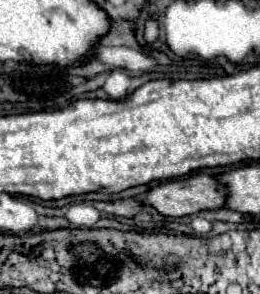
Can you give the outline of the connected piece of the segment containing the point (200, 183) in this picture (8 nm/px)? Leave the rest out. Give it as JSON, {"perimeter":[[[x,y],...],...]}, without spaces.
{"perimeter":[[[198,173],[152,187],[142,203],[154,207],[164,217],[184,217],[222,207],[224,187],[212,175]]]}

